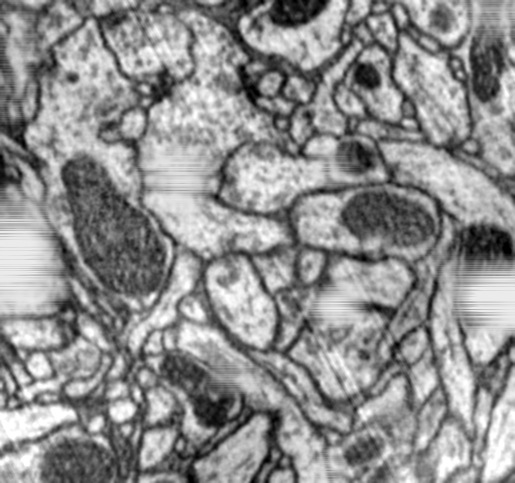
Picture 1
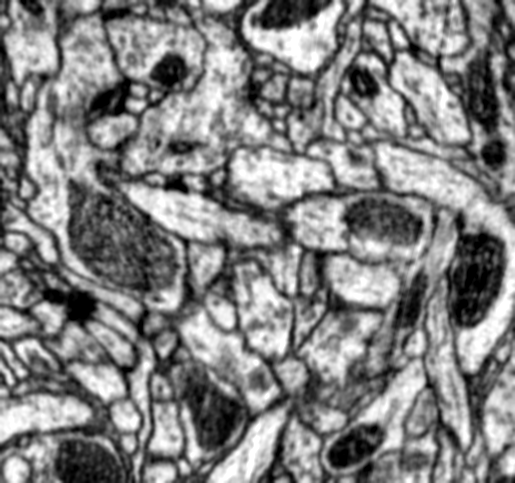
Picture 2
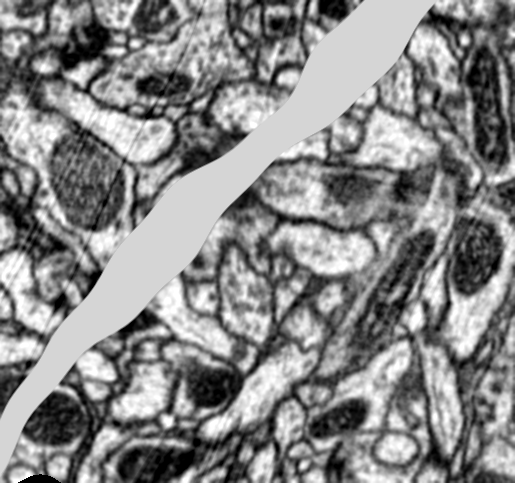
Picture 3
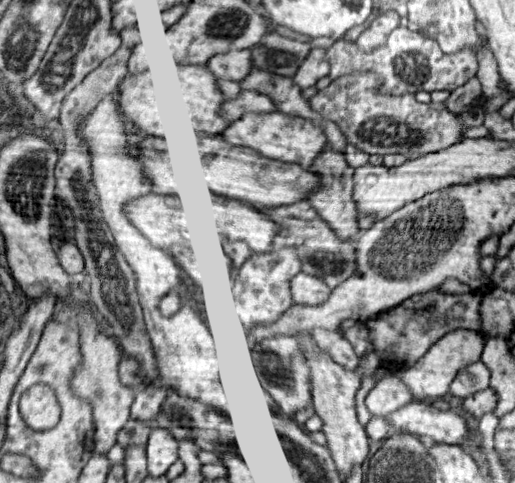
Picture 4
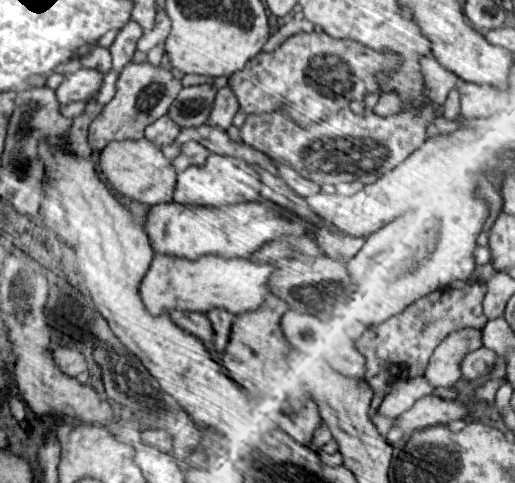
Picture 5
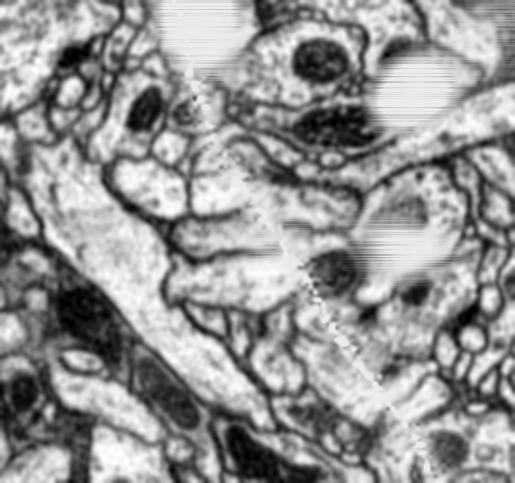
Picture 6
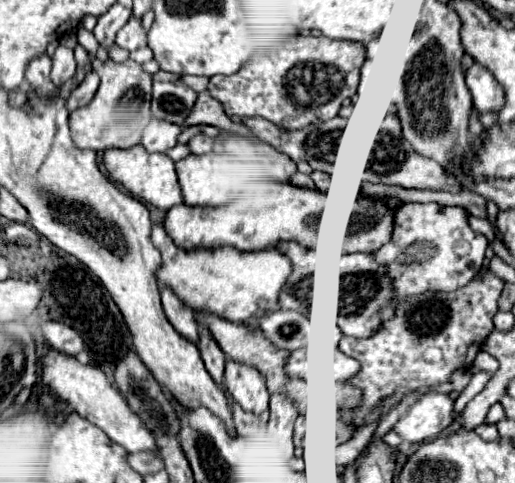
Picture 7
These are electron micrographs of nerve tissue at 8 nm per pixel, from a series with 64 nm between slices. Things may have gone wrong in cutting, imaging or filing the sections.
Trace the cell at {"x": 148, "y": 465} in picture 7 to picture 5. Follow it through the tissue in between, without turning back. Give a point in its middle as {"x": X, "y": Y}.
{"x": 157, "y": 438}

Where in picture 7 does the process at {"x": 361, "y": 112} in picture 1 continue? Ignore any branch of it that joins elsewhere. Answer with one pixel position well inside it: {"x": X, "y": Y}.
{"x": 161, "y": 137}

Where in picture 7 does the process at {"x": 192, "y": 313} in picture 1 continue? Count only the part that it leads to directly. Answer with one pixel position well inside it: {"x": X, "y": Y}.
{"x": 287, "y": 329}

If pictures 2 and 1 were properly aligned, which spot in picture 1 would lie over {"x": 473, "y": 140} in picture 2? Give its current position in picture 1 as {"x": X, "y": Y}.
{"x": 469, "y": 128}

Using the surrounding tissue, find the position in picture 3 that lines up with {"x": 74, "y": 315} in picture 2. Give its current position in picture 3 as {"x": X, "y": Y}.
{"x": 41, "y": 261}

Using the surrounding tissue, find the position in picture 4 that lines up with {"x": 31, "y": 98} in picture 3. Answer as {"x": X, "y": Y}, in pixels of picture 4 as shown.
{"x": 503, "y": 164}

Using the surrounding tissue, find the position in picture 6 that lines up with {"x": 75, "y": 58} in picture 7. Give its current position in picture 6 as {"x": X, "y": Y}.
{"x": 83, "y": 82}

